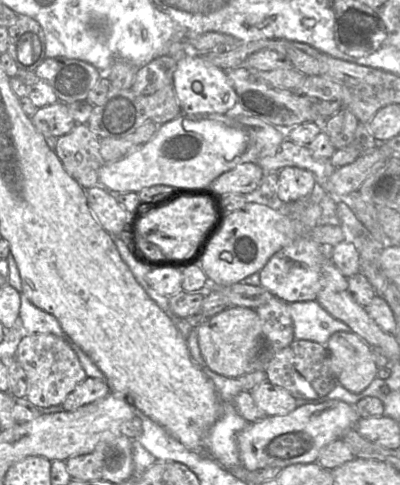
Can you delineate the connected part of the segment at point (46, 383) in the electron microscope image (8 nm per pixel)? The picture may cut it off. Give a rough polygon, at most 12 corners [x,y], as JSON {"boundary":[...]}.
{"boundary":[[27,334],[15,358],[26,399],[61,405],[87,378],[69,344]]}

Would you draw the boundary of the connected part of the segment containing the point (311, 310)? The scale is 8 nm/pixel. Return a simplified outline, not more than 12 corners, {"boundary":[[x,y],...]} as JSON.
{"boundary":[[316,300],[288,303],[294,340],[350,332]]}

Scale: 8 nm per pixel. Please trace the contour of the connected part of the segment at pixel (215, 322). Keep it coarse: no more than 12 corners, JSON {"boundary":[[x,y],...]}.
{"boundary":[[229,307],[197,327],[206,365],[238,378],[259,366],[255,309]]}

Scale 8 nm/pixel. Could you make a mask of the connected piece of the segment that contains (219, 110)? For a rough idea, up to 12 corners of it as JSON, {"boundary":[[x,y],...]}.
{"boundary":[[198,55],[177,60],[183,115],[224,115],[237,94],[226,72]]}

